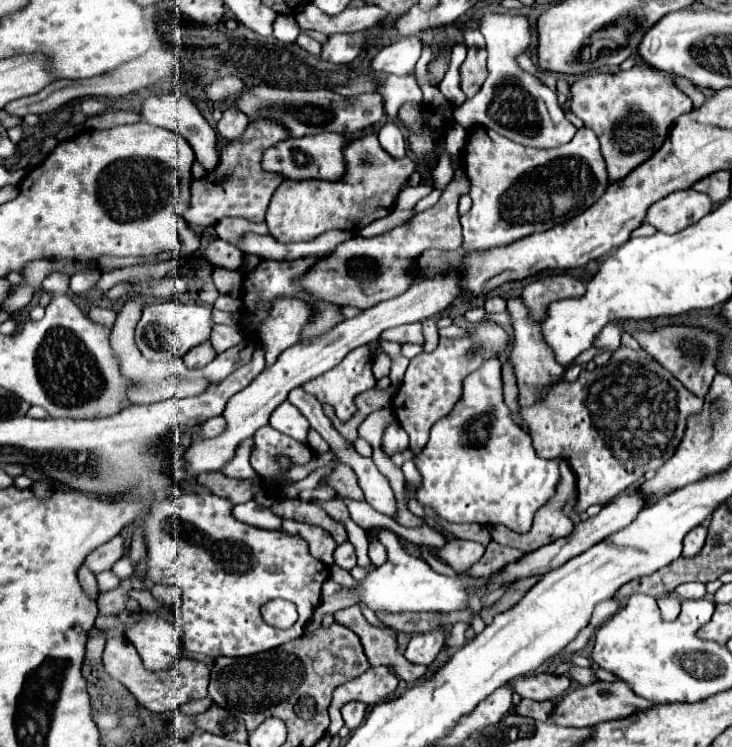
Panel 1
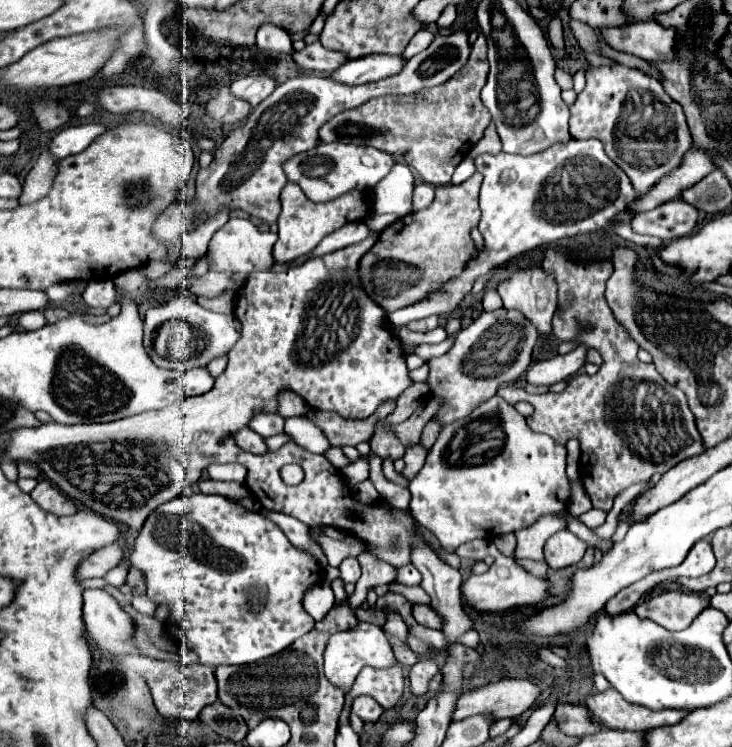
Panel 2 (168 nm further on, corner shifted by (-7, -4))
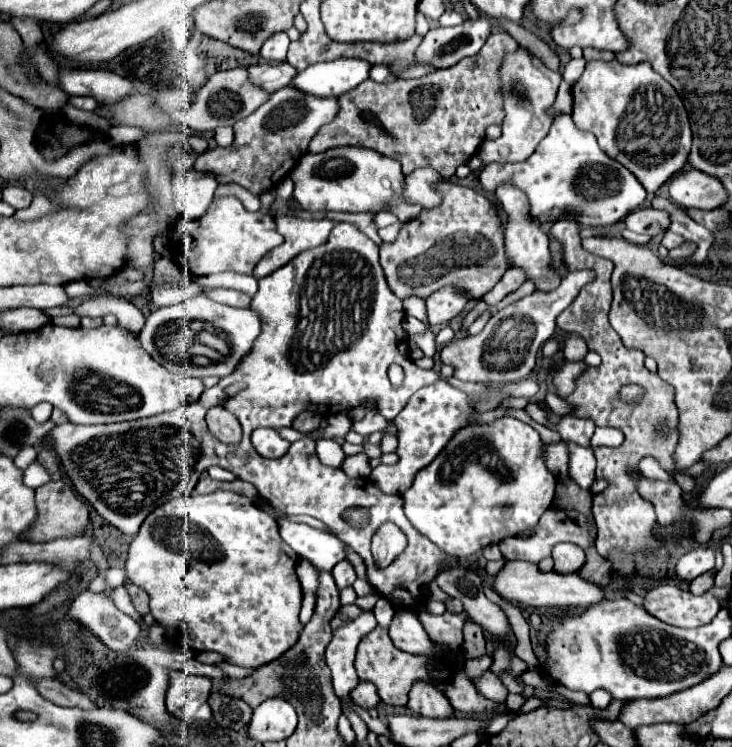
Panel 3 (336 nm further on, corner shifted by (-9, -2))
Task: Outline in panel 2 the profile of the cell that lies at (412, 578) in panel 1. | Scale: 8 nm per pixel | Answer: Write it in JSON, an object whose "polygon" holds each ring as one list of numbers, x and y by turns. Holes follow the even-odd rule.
{"polygon":[[497,554,495,564,479,576,469,576,461,584,461,596,465,600,465,606,469,606,475,612,497,612,507,610,523,604,539,604,547,598,547,580,539,580,531,574,527,574,521,566,515,564,513,558,507,558,503,554]]}

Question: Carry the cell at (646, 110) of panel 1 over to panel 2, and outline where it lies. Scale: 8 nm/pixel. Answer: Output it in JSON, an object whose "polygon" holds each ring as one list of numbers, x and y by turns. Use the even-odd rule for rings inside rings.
{"polygon":[[599,66,587,70,587,86,577,96,577,100,569,106,571,118,569,118,569,132,573,138,599,138,605,144,607,156,619,164,619,168,629,176,635,192,645,192,651,188,663,174,677,168,681,162,681,156,691,146,691,132,683,114,683,108,663,90,663,86,651,78,645,76,641,70,633,70,627,66]]}

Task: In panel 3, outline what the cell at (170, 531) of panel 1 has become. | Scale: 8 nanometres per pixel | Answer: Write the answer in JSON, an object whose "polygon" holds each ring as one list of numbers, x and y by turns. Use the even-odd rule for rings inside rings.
{"polygon":[[217,490,213,494,189,494,189,496,181,496,181,498,175,498,163,506,159,506,157,510,153,510,137,538,131,542,131,548,129,548,129,558,127,558,127,564,125,564,125,570,127,570,127,578,141,586,149,596,151,596,151,614,153,618,161,624,161,626,181,626,185,624,187,626,187,634,191,638,191,648,197,650,197,652,203,652,203,650,215,650,223,656,229,658,231,664,237,664,237,666,249,666,249,668,259,668,263,664,269,664,273,660,277,660,281,654,285,654,299,638,299,630,301,630,301,624,299,624,299,610,301,610,301,584,299,584,299,578,295,574,295,562,293,562,293,550,283,542,283,538,279,536,279,526,277,526,277,520,273,520,267,512,263,512,261,508,257,508,249,498,241,496,241,494,235,494,235,492,223,492,223,490]]}

